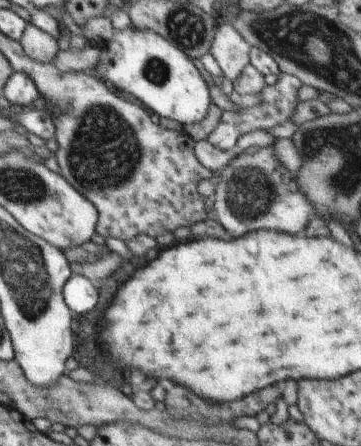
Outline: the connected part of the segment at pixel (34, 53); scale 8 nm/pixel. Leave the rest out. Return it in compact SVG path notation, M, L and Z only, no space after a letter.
M27 23L19 42L29 58L42 63L55 62L59 50L57 40L33 23Z

